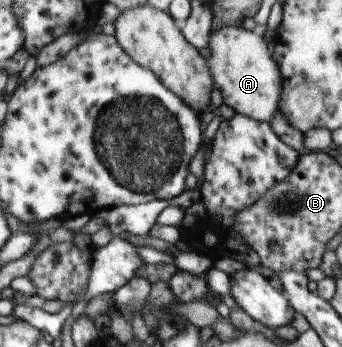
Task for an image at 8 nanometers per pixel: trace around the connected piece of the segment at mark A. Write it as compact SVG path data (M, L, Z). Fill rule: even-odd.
M222 26L212 29L208 34L208 72L212 75L213 84L219 91L222 102L232 108L235 113L252 117L254 120L268 123L278 111L278 98L280 98L280 72L276 62L272 60L271 47L264 42L260 32L252 34L252 31L242 30L238 26Z

